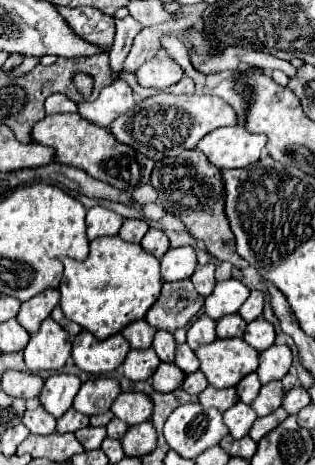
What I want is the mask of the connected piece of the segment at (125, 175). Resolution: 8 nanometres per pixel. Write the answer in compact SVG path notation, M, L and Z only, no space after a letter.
M63 113L63 115L47 115L35 127L31 129L31 141L39 145L47 145L55 151L53 161L71 165L77 169L83 169L93 179L99 179L103 183L113 185L115 189L123 191L135 191L149 183L153 161L145 155L139 155L131 151L131 147L119 143L107 129L95 127L93 123L87 123L85 119L79 119L77 113Z

